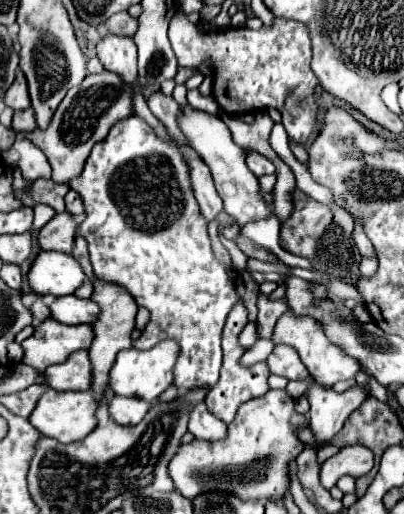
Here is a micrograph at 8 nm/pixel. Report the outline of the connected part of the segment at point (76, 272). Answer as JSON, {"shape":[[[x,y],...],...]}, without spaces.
{"shape":[[[41,251],[29,271],[29,285],[37,295],[71,295],[85,281],[83,267],[73,255],[59,251]]]}

